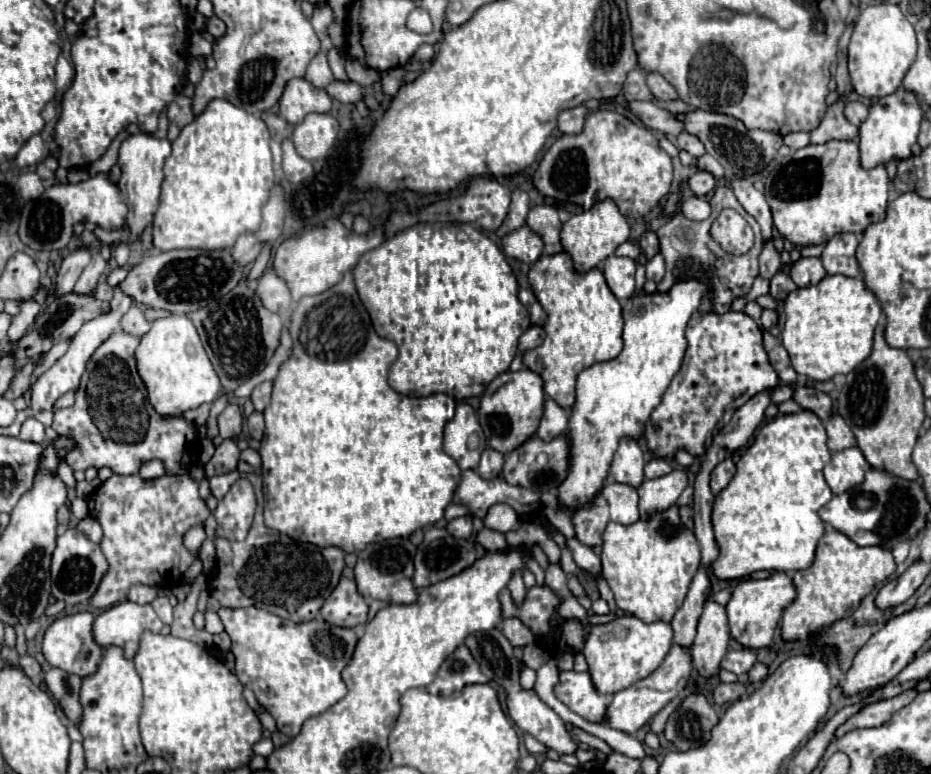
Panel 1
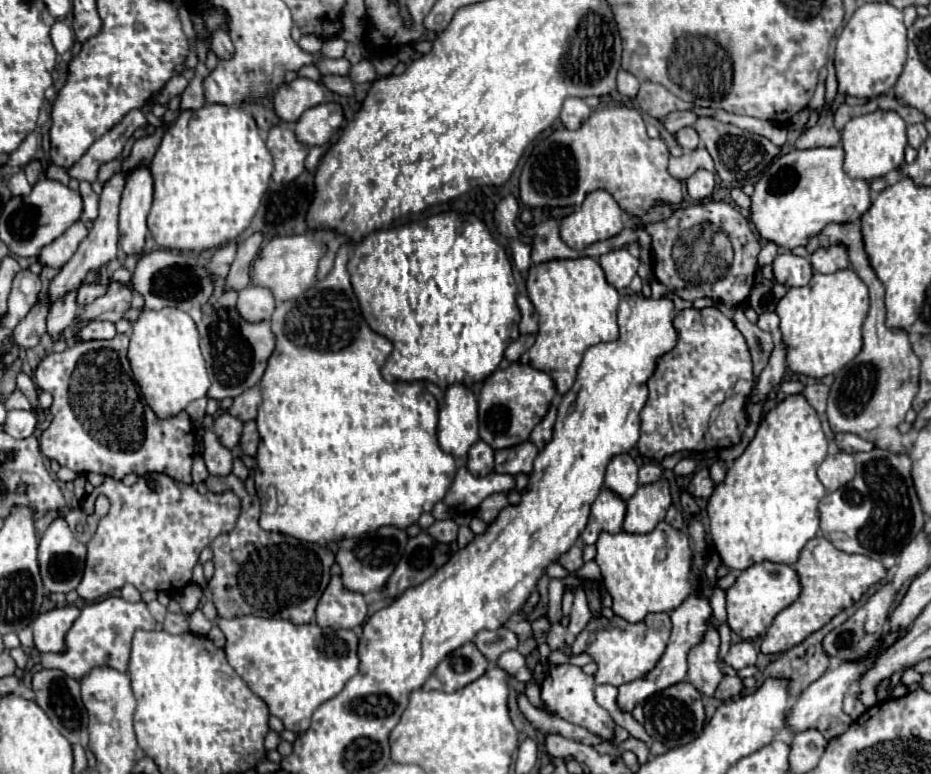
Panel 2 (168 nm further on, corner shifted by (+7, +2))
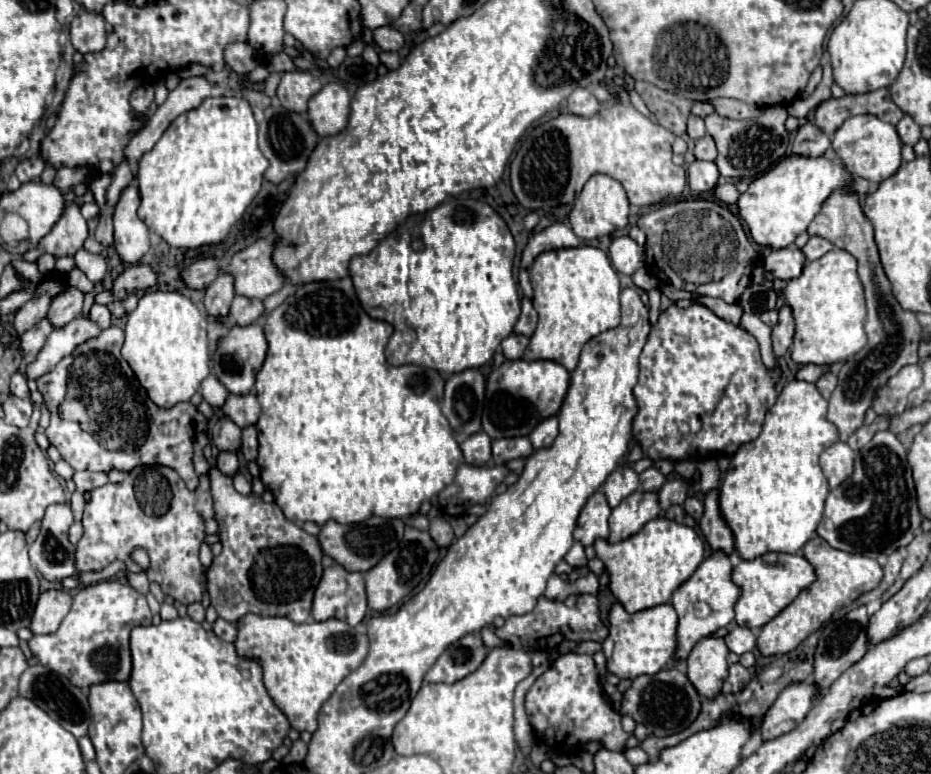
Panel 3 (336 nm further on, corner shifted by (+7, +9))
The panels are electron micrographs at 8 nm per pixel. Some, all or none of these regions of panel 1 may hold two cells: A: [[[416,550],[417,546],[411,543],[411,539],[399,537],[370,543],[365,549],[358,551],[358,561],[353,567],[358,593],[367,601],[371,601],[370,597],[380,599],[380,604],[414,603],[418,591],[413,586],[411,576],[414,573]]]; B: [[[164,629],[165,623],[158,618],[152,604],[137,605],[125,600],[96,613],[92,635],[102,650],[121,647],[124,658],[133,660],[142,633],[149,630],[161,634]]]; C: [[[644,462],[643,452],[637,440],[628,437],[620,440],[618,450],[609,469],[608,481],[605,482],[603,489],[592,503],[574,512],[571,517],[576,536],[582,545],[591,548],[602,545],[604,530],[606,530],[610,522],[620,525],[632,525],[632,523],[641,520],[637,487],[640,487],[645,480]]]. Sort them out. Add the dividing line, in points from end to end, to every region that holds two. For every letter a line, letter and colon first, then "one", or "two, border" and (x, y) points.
A: one
B: one
C: two, border (608, 480), (615, 480), (636, 488)

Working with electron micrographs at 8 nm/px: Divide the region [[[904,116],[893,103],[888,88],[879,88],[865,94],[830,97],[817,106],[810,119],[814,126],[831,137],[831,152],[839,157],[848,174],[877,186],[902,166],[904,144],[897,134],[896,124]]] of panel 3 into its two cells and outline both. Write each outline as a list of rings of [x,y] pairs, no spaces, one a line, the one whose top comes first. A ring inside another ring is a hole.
[[[879,88],[865,94],[846,93],[841,98],[830,97],[817,106],[810,119],[814,126],[832,138],[847,118],[864,114],[876,116],[893,125],[905,116],[893,103],[888,88]]]
[[[867,114],[847,118],[831,138],[831,152],[839,157],[848,174],[864,178],[873,186],[893,176],[902,166],[903,145],[896,125]]]

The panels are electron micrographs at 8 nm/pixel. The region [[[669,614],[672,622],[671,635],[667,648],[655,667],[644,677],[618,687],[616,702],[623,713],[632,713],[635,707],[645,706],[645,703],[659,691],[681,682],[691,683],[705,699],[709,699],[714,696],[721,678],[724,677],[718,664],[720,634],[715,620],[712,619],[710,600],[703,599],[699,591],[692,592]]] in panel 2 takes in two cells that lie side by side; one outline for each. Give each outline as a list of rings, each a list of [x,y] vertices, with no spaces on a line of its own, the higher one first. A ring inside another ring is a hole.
[[[699,591],[692,592],[677,609],[674,609],[669,614],[672,622],[671,635],[669,642],[667,642],[667,648],[655,664],[655,667],[644,677],[636,679],[636,681],[630,681],[630,683],[624,683],[618,687],[616,702],[617,707],[623,713],[632,713],[635,707],[645,706],[645,703],[659,691],[667,689],[669,686],[677,685],[677,683],[686,682],[688,651],[701,642],[707,628],[707,622],[712,619],[710,600],[703,599]]]
[[[714,619],[707,622],[707,628],[701,642],[688,651],[688,670],[686,682],[709,699],[715,691],[724,674],[719,669],[720,634]]]

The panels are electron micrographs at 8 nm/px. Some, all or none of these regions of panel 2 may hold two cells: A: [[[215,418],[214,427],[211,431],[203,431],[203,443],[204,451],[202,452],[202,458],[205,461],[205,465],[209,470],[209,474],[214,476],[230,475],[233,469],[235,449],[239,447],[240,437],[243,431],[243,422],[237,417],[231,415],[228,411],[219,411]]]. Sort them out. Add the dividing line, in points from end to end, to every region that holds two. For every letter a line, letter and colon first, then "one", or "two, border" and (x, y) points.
A: two, border (211, 430), (222, 444), (233, 451)

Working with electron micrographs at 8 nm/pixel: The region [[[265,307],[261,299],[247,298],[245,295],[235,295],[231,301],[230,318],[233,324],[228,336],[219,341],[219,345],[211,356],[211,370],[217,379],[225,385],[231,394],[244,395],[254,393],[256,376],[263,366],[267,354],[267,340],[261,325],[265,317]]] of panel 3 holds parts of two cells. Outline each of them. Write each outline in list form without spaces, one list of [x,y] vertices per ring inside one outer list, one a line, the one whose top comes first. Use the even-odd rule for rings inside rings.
[[[235,295],[231,301],[228,318],[236,326],[248,326],[263,320],[265,307],[261,299]]]
[[[261,322],[248,326],[233,325],[228,336],[219,341],[216,352],[211,356],[211,370],[229,393],[237,395],[254,393],[256,376],[263,366],[267,349],[267,340]]]

